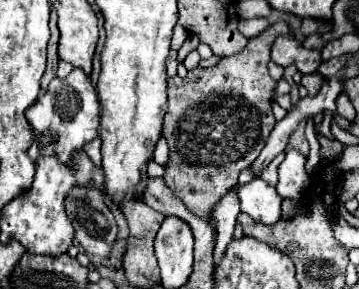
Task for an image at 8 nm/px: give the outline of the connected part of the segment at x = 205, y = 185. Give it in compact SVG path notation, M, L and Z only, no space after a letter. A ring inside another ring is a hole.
M282 20L270 24L262 34L250 38L240 54L224 58L218 66L198 66L194 70L188 70L186 78L180 78L178 74L168 78L168 112L164 116L162 136L170 144L170 160L168 166L164 166L164 182L198 218L210 218L214 206L238 182L240 170L250 166L258 158L276 124L270 110L270 94L276 82L268 74L268 60L272 44L278 36L292 38L288 24ZM176 178L182 178L182 188L176 184Z

